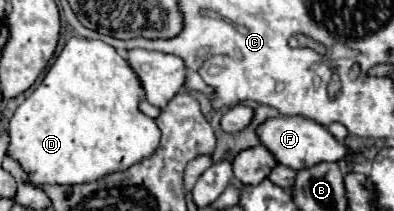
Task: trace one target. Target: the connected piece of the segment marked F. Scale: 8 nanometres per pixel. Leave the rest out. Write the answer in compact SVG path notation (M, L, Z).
M305 116L269 118L263 126L259 126L257 132L259 132L263 146L277 158L277 162L287 164L287 168L291 168L291 170L311 168L321 162L353 164L353 156L351 156L349 148L343 142L339 142L325 126L321 126L315 120L309 120Z

